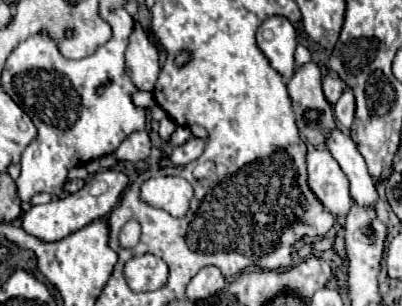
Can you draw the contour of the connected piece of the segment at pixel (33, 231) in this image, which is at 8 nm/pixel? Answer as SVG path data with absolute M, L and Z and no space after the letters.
M107 169L107 171L99 171L95 173L95 177L91 177L85 187L81 191L77 191L75 195L67 195L67 197L59 197L57 201L51 201L47 205L35 205L31 207L27 213L21 215L21 227L25 233L37 237L39 241L51 243L51 241L59 241L75 231L79 231L81 227L89 225L91 221L97 221L101 217L105 217L119 201L123 189L129 185L129 179L125 173L121 173L119 169Z

